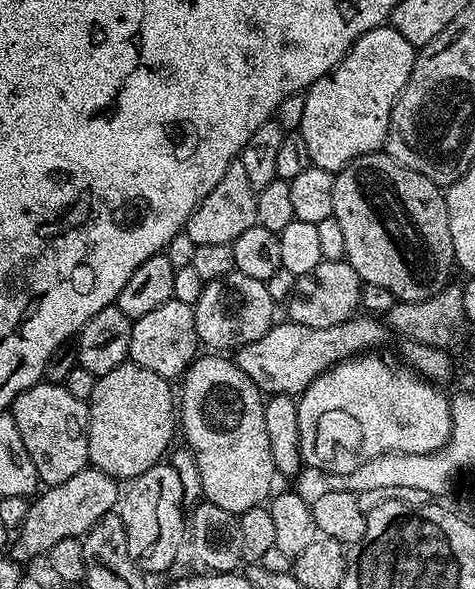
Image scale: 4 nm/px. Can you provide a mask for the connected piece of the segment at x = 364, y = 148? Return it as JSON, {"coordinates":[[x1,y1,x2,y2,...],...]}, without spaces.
{"coordinates":[[384,24,362,34,331,71,307,87,305,112,301,116,297,133,305,136,312,166,338,172,345,169,354,158,384,149,391,113,399,93,403,91,413,72,416,53,416,47,411,46,409,40,401,36,401,32,397,32,390,24]]}

